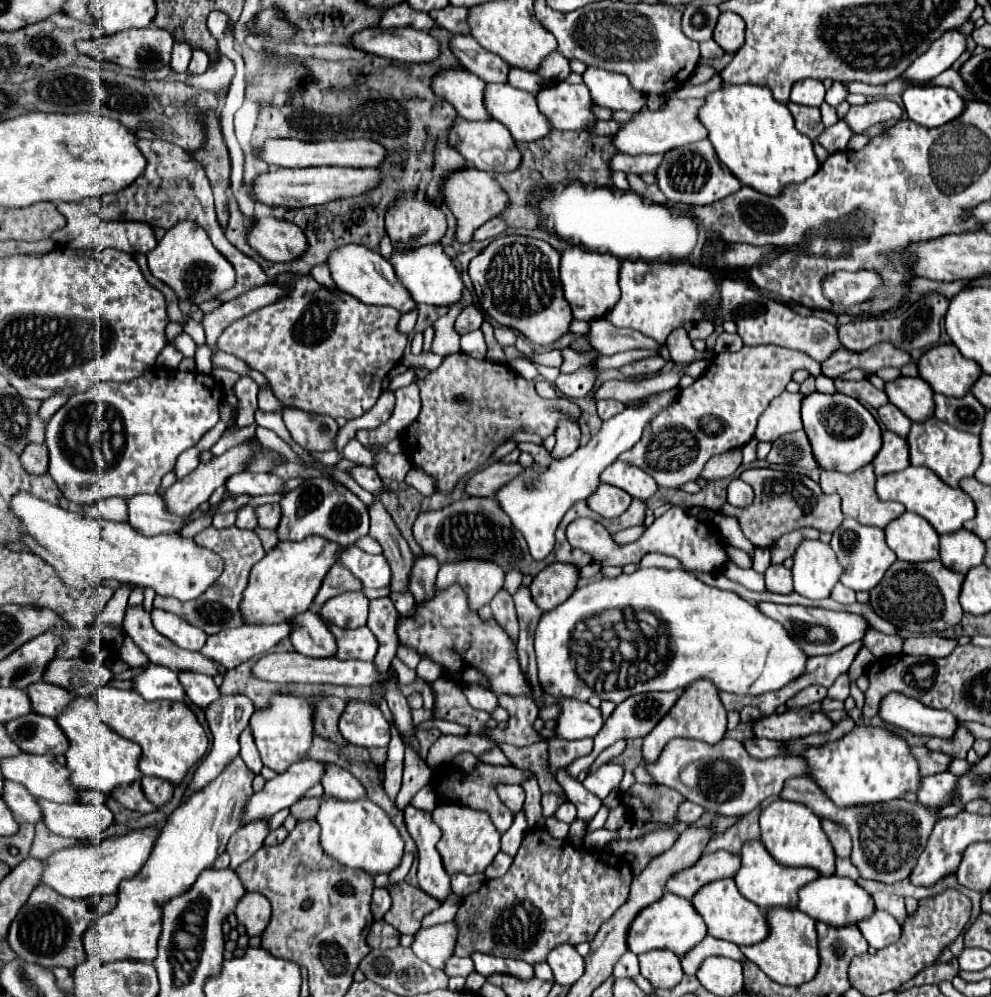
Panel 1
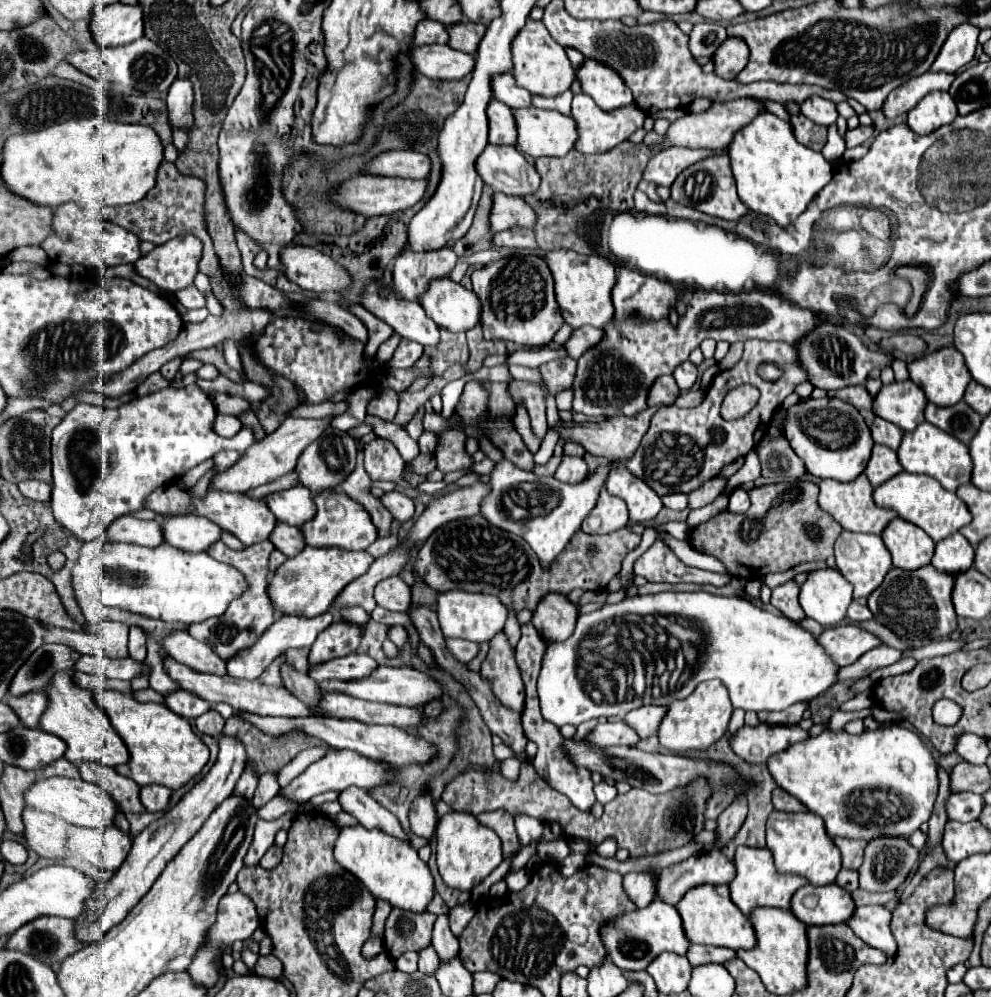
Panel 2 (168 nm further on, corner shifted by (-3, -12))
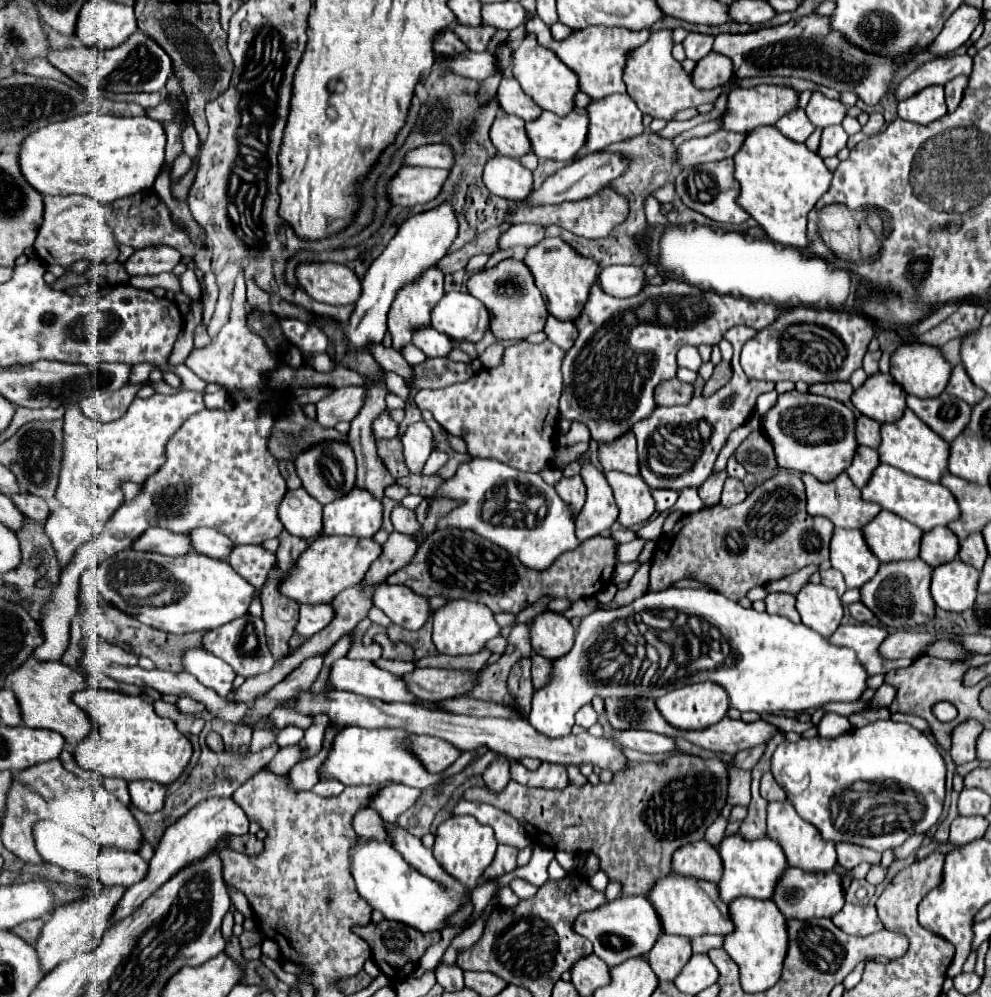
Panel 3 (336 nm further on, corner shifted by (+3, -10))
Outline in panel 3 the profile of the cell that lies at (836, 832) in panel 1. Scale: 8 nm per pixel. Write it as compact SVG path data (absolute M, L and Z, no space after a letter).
M836 844L836 850L838 850L838 864L842 864L846 870L852 870L862 862L878 864L882 858L882 854L856 844Z

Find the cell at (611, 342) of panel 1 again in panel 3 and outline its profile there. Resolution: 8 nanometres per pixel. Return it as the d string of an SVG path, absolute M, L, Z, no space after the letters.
M548 316L546 326L544 326L544 334L550 342L558 344L562 350L568 350L576 340L578 330L572 322L564 322L564 320L556 320L554 316Z

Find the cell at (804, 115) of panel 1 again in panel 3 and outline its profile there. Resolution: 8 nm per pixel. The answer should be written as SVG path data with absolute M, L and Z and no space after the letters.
M802 108L792 110L792 112L788 112L788 116L780 118L776 122L776 128L780 128L780 132L784 136L788 136L790 140L796 140L796 142L806 142L806 138L814 132L812 122L808 120L808 116Z

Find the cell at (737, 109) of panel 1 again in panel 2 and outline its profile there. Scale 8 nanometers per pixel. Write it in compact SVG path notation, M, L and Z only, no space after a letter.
M760 112L748 126L738 130L726 152L740 200L750 210L774 218L780 226L788 226L802 214L834 174L830 162L824 160L822 154L798 144L792 126L770 112Z

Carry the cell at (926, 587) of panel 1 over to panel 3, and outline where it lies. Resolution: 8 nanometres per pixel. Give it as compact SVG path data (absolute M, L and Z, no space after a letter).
M920 558L880 564L876 576L860 588L862 602L874 612L880 624L890 632L926 624L928 620L934 618L934 608L936 608L930 596L930 578L932 578L932 566L928 566Z

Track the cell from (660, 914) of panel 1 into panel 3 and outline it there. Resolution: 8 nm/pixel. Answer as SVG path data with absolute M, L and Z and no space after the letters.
M620 896L612 902L602 904L596 910L580 914L574 920L574 930L594 944L596 956L600 956L608 966L616 966L628 958L648 954L662 934L662 924L646 896Z

